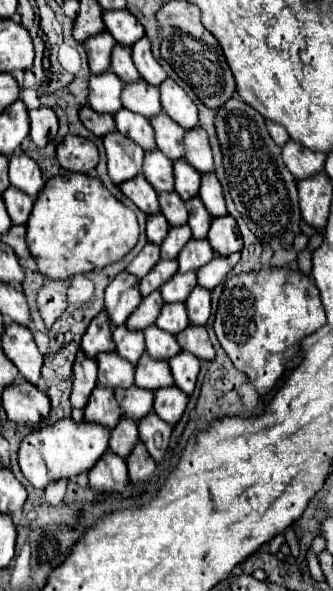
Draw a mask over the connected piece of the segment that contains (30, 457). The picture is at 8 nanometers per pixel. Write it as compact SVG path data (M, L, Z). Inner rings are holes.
M65 417L53 425L39 427L21 439L19 467L33 487L45 489L51 481L57 481L61 477L71 479L73 475L89 471L97 463L97 459L107 451L109 433L111 431L107 431L107 427L99 423L75 423L71 417Z

